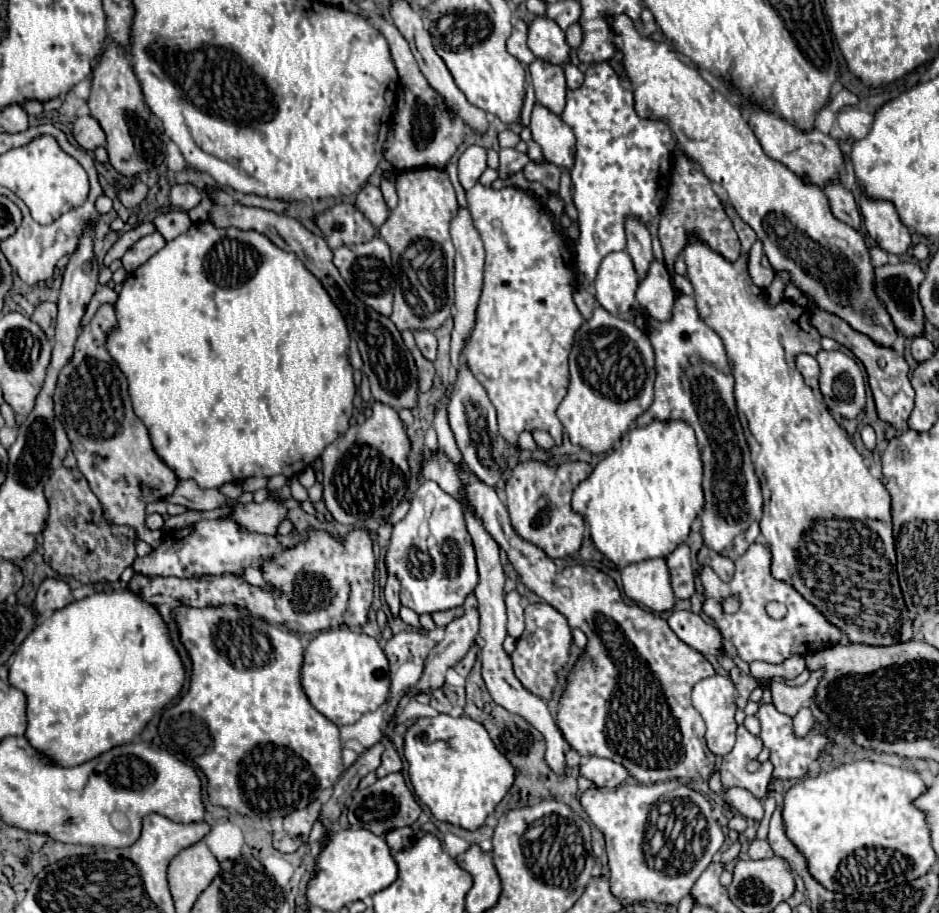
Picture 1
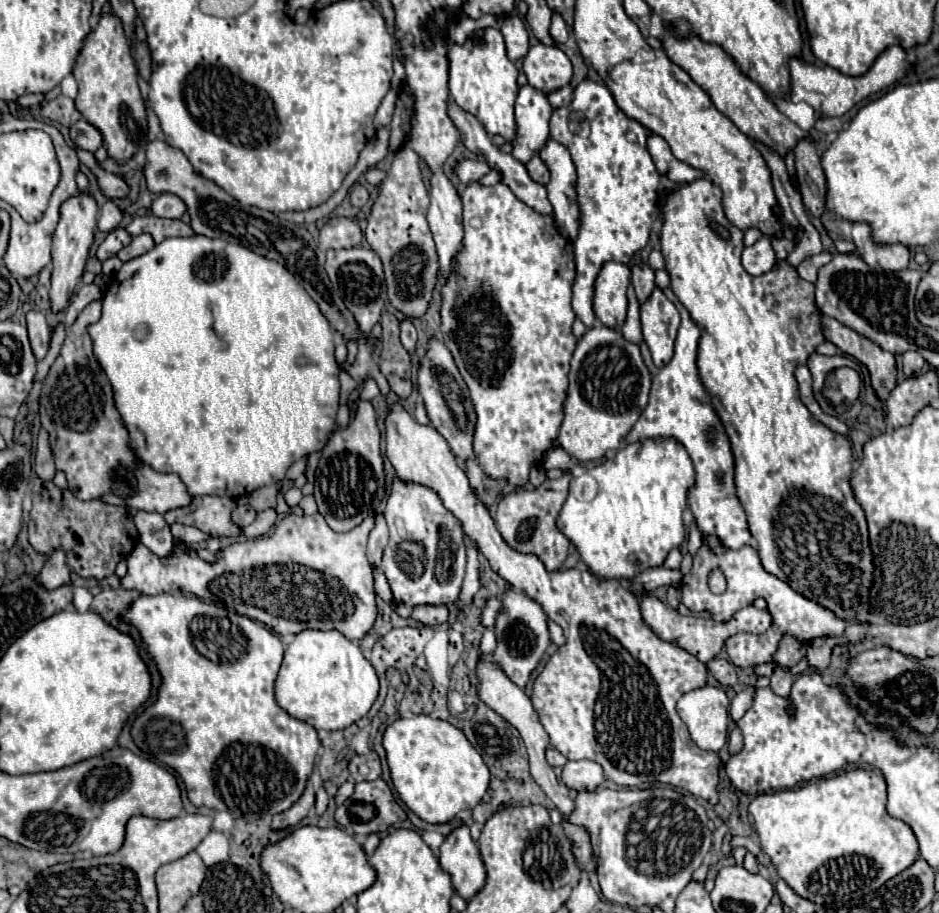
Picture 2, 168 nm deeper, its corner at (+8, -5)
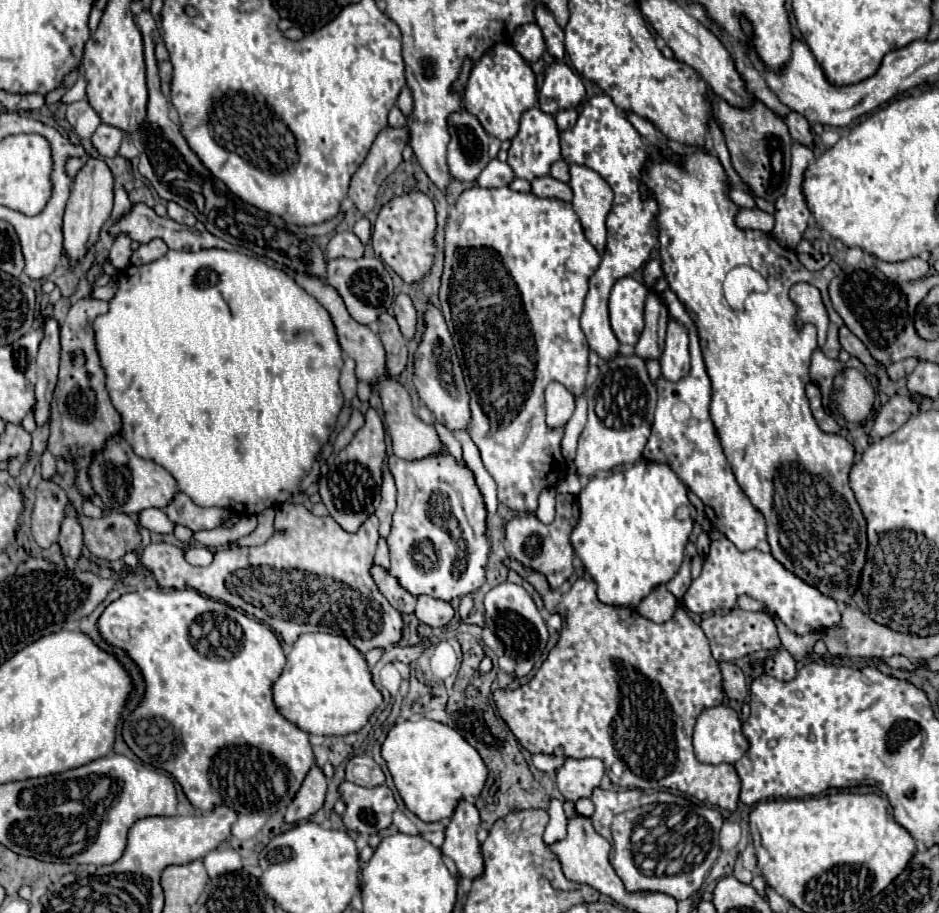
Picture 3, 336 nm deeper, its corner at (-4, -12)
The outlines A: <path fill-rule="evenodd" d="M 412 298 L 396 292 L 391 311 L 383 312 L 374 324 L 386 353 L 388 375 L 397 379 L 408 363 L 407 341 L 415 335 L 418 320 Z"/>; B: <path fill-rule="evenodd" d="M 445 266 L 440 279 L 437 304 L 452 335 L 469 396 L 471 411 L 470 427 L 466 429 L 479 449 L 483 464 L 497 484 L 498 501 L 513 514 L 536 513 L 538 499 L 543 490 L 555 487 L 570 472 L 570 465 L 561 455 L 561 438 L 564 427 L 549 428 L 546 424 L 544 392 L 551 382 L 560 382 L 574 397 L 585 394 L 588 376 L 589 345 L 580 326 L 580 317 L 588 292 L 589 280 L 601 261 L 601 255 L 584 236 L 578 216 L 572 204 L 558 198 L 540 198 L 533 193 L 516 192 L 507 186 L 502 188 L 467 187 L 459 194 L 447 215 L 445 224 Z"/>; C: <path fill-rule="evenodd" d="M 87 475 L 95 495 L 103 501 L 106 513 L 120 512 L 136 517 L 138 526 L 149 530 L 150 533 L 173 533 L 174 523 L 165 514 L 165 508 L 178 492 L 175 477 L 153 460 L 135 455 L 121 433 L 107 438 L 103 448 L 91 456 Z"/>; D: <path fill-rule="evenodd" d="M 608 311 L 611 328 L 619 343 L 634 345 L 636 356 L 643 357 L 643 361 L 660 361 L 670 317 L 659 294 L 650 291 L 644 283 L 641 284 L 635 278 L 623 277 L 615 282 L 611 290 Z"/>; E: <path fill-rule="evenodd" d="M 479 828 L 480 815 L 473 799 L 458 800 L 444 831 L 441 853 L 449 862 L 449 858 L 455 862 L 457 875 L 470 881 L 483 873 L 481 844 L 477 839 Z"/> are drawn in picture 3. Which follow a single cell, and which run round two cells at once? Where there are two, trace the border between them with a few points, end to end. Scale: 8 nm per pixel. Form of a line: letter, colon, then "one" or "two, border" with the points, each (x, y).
A: two, border (392, 311), (399, 330), (407, 339)
B: one
C: two, border (164, 509), (161, 507), (145, 507), (136, 516)
D: two, border (650, 291), (646, 297), (643, 310), (643, 328), (634, 345)
E: one

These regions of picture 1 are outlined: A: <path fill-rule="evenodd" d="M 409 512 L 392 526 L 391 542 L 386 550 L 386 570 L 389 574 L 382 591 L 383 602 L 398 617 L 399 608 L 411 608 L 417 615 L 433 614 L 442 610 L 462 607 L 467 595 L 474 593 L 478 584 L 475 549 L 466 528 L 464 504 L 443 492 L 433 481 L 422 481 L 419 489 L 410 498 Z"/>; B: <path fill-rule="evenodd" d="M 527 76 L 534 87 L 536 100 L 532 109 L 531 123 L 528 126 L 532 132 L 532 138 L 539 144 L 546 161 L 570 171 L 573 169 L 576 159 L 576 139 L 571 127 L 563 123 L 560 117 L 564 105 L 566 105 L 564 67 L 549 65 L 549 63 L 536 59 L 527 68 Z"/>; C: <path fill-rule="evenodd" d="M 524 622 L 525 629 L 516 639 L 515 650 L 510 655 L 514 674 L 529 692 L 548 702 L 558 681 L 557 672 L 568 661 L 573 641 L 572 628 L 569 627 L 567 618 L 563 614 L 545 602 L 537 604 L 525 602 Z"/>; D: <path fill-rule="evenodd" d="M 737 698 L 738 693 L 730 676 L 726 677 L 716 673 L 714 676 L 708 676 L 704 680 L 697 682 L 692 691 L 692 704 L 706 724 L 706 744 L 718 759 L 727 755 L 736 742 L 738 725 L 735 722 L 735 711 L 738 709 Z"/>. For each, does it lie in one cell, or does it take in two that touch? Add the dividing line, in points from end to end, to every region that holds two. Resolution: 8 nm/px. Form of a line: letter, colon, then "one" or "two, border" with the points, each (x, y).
A: two, border (389, 574), (391, 573), (398, 580), (399, 602), (402, 605)
B: two, border (536, 104), (543, 105), (559, 115)
C: one
D: one

